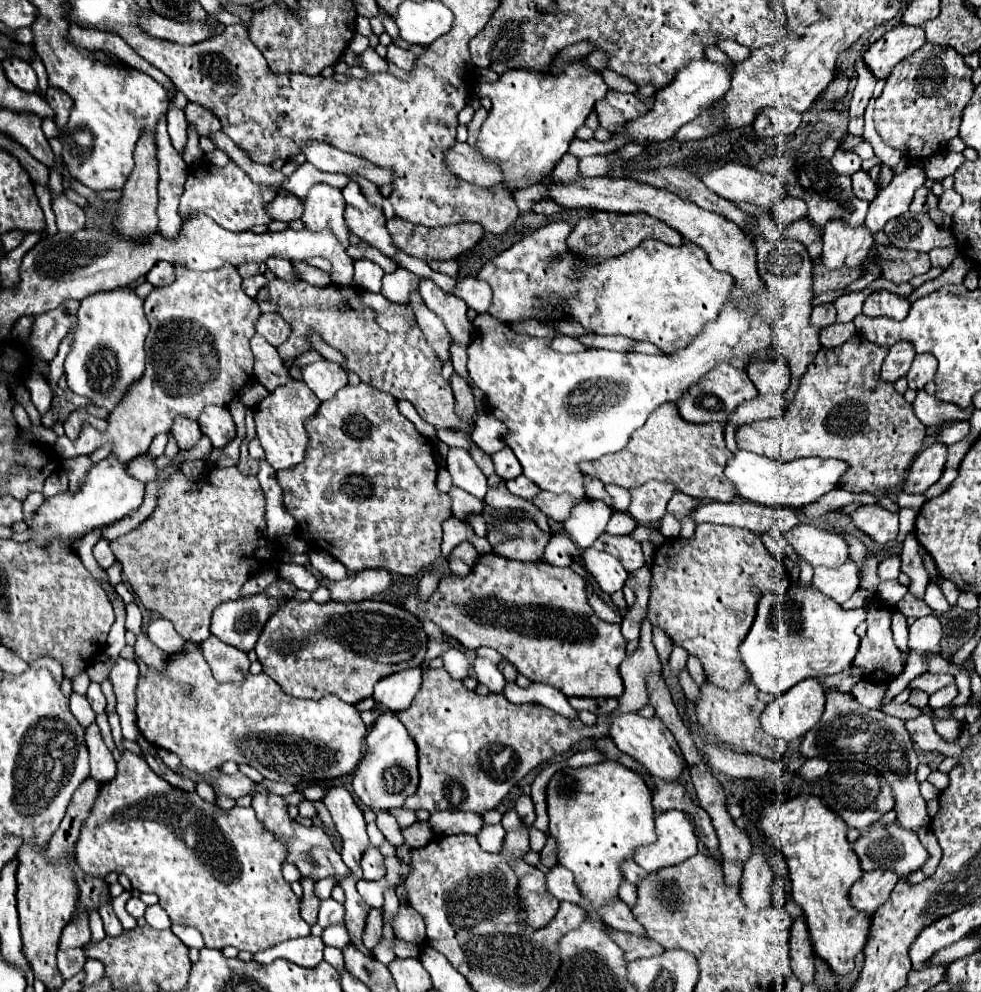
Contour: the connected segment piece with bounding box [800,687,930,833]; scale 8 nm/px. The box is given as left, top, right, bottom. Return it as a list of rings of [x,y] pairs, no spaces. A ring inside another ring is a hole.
[[[830,687],[826,695],[826,709],[822,713],[822,719],[818,725],[814,725],[814,729],[810,729],[804,735],[800,751],[804,757],[824,757],[828,761],[856,759],[876,767],[892,789],[894,811],[898,815],[896,823],[902,829],[914,833],[918,833],[930,823],[930,817],[926,813],[926,801],[920,797],[920,789],[916,781],[918,755],[908,737],[908,731],[904,729],[902,719],[886,715],[884,711],[868,709],[860,705],[854,695]]]

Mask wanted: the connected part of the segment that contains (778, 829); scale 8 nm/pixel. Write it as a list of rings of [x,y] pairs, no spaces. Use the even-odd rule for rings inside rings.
[[[798,795],[778,805],[762,805],[758,809],[758,831],[782,851],[788,863],[792,883],[792,899],[802,909],[808,921],[814,953],[828,961],[836,975],[846,975],[854,969],[856,955],[864,949],[870,931],[870,917],[856,911],[848,903],[848,889],[862,875],[860,861],[852,851],[846,831],[848,825],[828,809],[816,795]]]

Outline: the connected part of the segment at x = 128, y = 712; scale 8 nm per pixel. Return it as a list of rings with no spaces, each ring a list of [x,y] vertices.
[[[118,657],[112,671],[110,671],[110,681],[116,693],[116,711],[120,715],[120,723],[122,723],[122,737],[126,741],[138,741],[138,729],[136,729],[136,721],[134,721],[134,705],[136,705],[136,697],[134,697],[134,689],[136,689],[136,681],[138,681],[140,669],[136,661],[128,661]]]

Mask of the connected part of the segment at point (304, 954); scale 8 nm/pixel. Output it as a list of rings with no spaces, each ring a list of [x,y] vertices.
[[[301,937],[290,939],[284,943],[278,943],[262,953],[254,955],[254,961],[258,963],[272,963],[274,959],[288,959],[290,963],[296,963],[300,967],[312,969],[322,961],[322,951],[324,951],[324,941],[322,937]]]

